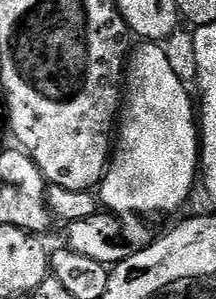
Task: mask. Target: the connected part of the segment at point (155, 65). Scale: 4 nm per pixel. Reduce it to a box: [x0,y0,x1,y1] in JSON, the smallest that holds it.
[100,41,200,216]

